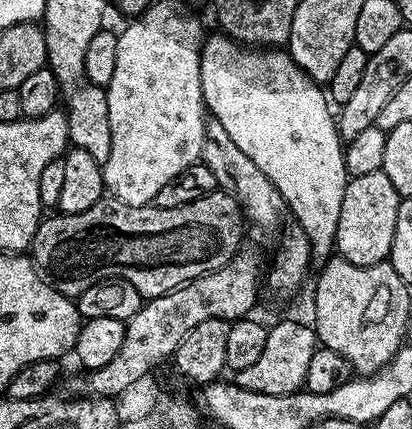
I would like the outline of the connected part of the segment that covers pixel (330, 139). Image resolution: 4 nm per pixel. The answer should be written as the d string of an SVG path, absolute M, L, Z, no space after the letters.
M219 35L220 37L209 36L204 43L204 50L200 52L200 74L202 75L202 95L204 96L204 104L207 112L218 122L222 123L222 127L226 127L226 135L230 135L230 139L234 139L234 143L238 143L238 148L245 155L250 155L250 159L254 159L254 167L258 167L258 171L262 171L262 175L266 175L266 179L270 179L270 183L274 183L274 187L279 191L281 199L285 206L294 216L295 224L300 226L300 230L306 235L306 239L312 245L312 256L316 259L328 259L333 256L336 247L336 232L338 231L338 215L342 211L342 195L346 191L348 182L348 168L344 162L344 145L340 136L337 118L328 110L330 106L329 98L326 96L325 90L312 81L301 71L298 63L294 63L294 59L286 51L281 51L276 47L249 47L242 45L238 41L232 40L227 35Z

